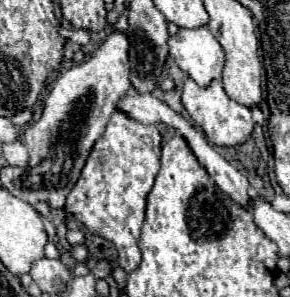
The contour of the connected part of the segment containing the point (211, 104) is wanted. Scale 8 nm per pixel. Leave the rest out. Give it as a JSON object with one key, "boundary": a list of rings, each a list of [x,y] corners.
{"boundary":[[[186,78],[184,88],[182,88],[182,104],[188,110],[190,118],[198,126],[202,126],[208,142],[212,142],[216,146],[236,146],[236,144],[242,144],[252,134],[254,120],[250,116],[250,108],[232,100],[224,92],[220,80],[212,80],[210,86],[200,88],[192,78]]]}

